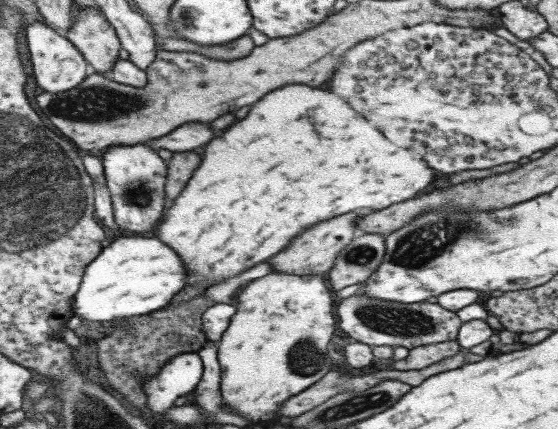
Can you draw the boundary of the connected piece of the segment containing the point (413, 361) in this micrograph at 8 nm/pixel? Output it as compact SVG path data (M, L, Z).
M457 340L412 348L405 359L394 361L392 369L398 371L419 370L446 357L452 357L463 349Z

